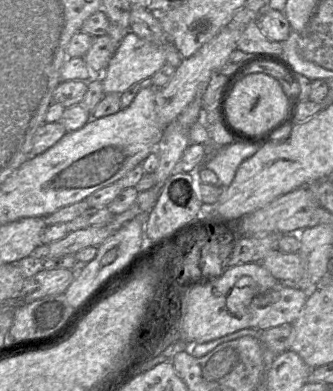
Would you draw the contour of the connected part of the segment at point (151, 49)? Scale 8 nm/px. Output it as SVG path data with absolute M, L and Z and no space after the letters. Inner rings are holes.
M129 31L121 40L109 61L99 75L105 95L122 94L134 84L151 78L167 63L162 48Z

